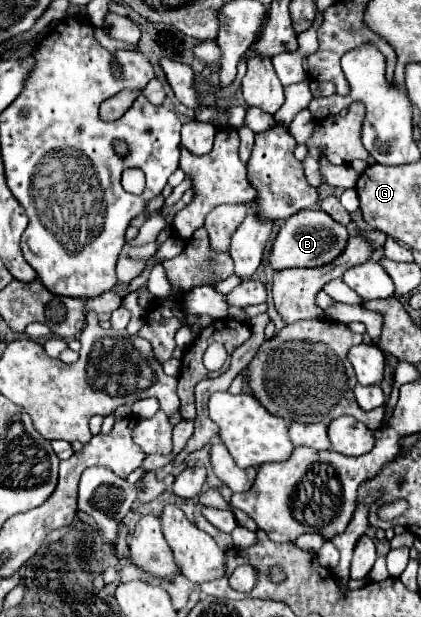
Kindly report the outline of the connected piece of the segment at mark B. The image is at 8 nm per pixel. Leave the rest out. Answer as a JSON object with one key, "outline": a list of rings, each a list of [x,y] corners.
{"outline":[[[300,210],[294,216],[290,216],[278,230],[278,236],[268,256],[268,264],[272,270],[326,266],[330,264],[330,260],[336,260],[342,254],[346,242],[348,242],[346,226],[334,222],[324,210]]]}

